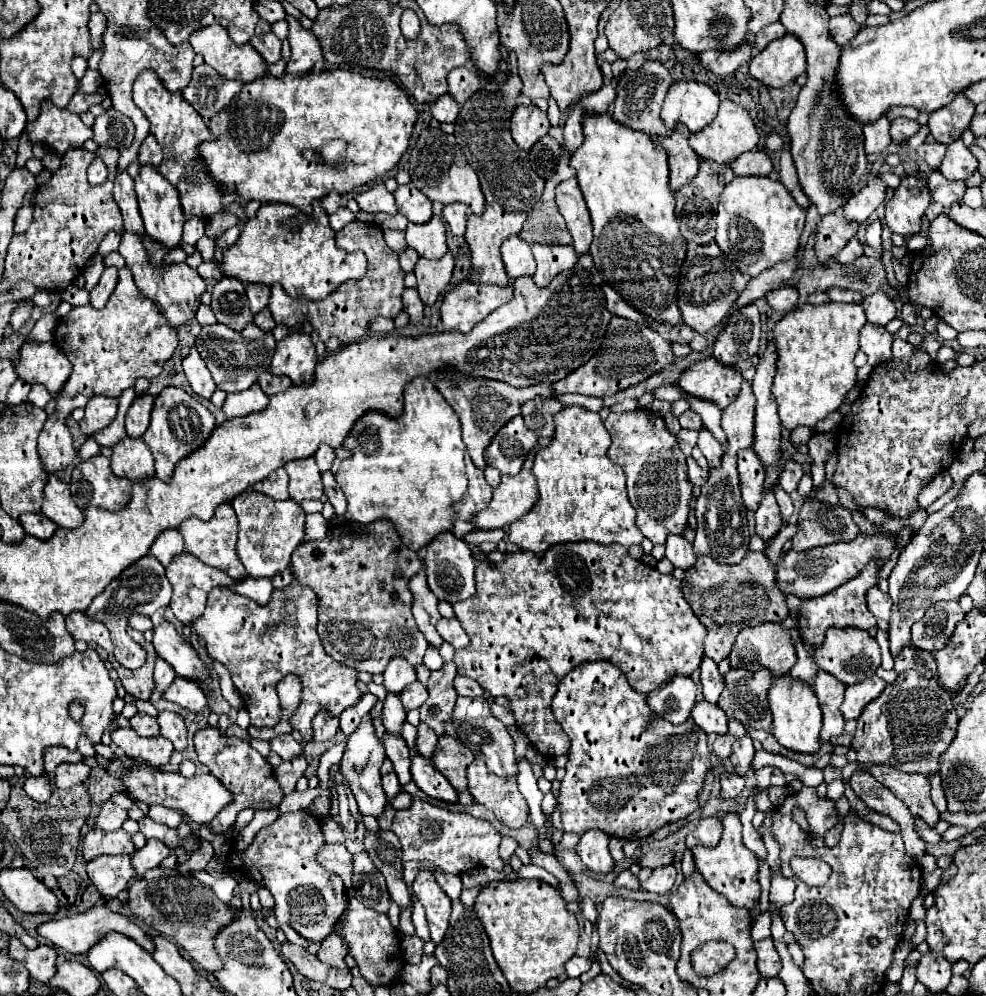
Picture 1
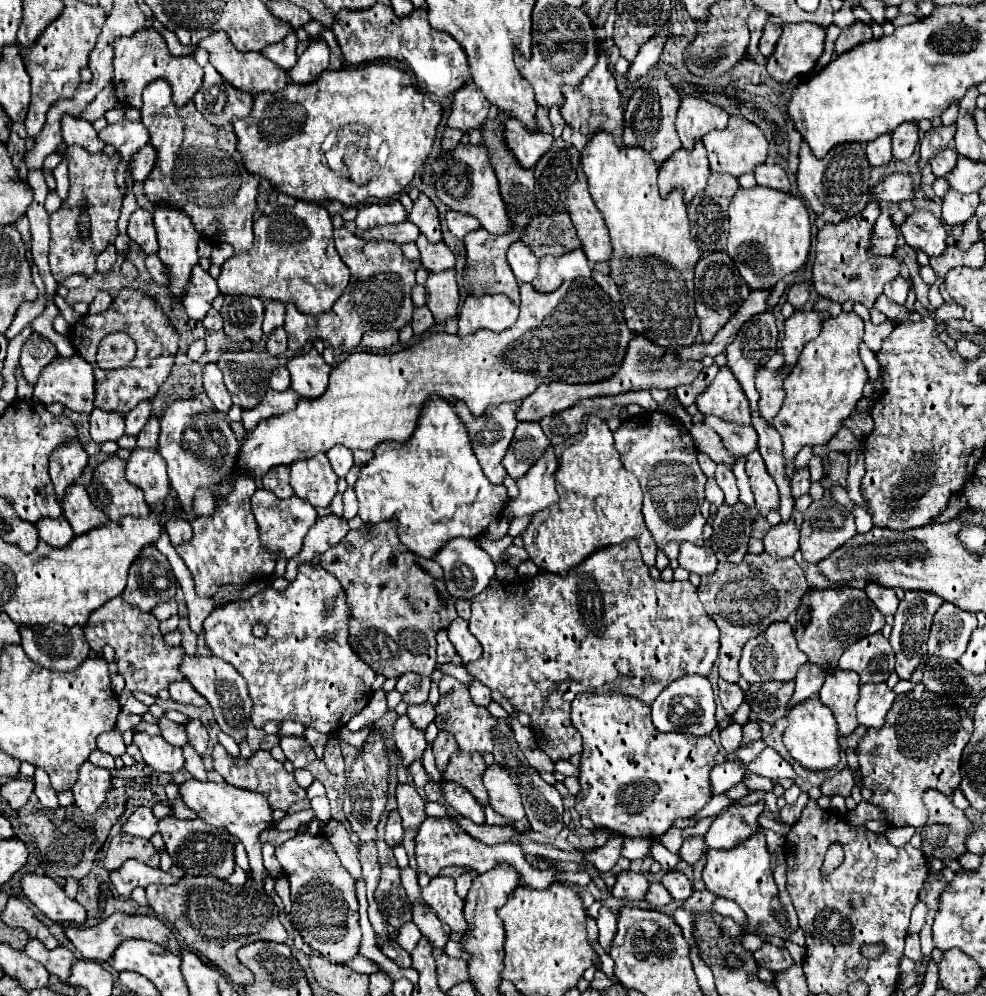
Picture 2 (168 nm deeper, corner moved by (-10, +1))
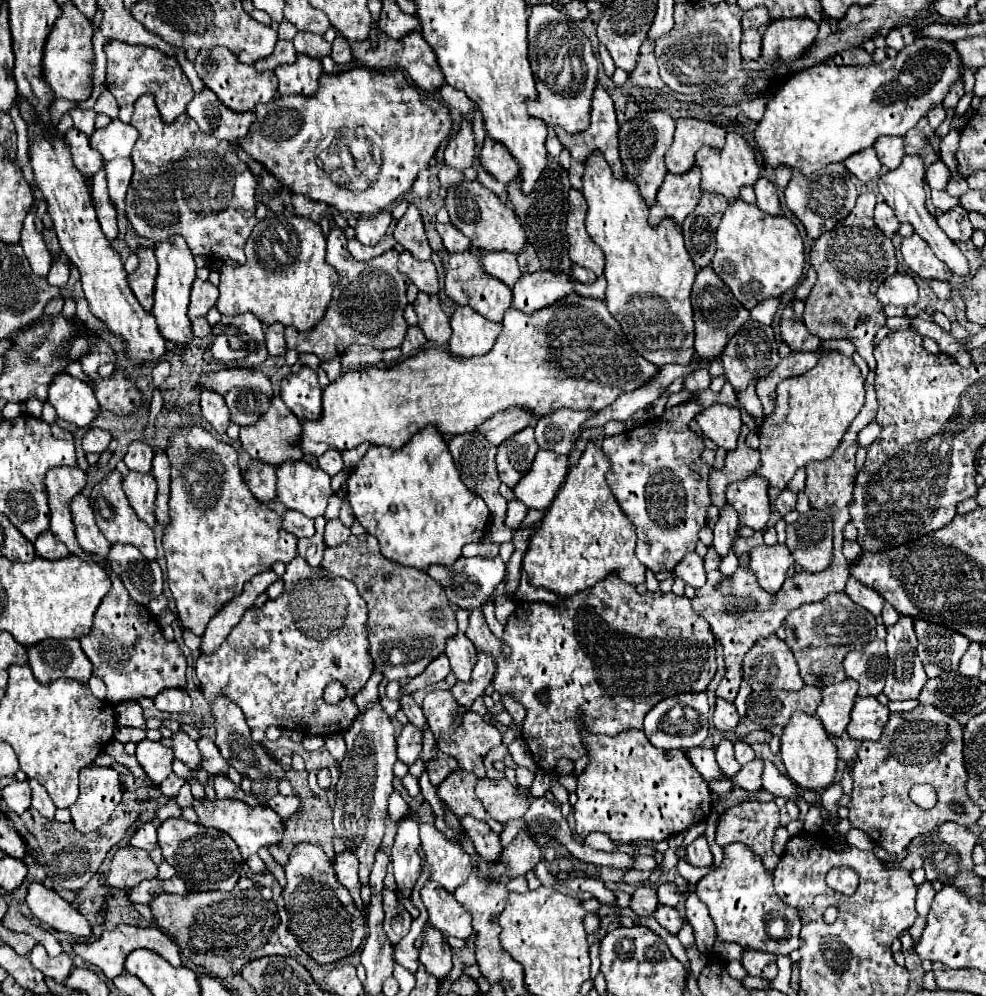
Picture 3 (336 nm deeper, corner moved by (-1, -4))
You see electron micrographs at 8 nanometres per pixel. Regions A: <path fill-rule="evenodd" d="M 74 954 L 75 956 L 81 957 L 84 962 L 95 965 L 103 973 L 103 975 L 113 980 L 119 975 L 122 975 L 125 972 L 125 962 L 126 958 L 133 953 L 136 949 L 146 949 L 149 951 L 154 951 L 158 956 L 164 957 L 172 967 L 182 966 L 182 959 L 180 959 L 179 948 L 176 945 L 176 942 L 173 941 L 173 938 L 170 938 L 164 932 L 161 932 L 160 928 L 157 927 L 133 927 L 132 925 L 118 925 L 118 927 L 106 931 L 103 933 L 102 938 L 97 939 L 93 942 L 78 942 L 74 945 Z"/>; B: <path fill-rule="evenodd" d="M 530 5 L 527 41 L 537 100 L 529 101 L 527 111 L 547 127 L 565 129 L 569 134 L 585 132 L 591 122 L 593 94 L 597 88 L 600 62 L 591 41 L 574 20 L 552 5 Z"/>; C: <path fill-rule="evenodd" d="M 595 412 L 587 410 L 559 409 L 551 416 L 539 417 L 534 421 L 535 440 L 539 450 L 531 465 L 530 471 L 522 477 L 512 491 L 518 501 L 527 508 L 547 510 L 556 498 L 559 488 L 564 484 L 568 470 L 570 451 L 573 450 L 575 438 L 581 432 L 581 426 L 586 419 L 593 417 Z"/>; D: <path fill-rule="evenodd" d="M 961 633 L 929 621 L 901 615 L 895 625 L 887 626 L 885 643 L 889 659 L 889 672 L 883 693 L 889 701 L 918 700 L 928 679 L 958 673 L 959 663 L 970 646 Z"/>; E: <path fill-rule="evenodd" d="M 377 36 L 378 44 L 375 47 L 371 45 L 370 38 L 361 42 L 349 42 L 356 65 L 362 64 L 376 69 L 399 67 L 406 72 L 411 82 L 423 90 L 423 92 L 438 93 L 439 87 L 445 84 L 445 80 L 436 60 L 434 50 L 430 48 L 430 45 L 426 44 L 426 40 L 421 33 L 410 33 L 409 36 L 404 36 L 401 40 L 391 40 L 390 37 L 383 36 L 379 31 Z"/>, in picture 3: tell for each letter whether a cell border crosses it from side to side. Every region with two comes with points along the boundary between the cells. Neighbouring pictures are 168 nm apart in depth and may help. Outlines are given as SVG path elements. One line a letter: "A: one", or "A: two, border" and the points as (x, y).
A: one
B: one
C: two, border (539, 449), (552, 450), (566, 456)
D: two, border (915, 619), (912, 625), (916, 638), (915, 653), (923, 666), (925, 674), (929, 678)
E: one

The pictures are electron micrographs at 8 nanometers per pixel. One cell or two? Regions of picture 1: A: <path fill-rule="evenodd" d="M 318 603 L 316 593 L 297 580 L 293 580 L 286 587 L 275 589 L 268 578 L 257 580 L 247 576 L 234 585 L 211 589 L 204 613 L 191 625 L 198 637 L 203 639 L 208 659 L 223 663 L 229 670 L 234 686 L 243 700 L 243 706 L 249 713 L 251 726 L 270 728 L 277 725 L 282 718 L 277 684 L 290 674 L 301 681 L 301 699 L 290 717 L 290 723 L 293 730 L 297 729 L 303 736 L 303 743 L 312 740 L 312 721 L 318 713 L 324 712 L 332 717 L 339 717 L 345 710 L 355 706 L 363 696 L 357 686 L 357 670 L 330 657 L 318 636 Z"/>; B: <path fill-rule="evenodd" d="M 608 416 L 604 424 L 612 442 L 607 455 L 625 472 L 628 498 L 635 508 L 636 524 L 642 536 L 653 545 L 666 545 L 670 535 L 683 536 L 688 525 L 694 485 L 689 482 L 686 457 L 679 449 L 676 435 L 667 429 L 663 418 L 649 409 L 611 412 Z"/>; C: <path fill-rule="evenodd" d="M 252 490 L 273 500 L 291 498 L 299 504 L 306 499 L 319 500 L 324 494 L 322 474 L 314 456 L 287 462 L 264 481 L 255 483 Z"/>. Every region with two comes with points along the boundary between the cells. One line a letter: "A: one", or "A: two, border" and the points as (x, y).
A: two, border (228, 586), (236, 594), (252, 598), (261, 604), (268, 601), (274, 588)
B: one
C: two, border (284, 467), (288, 479), (287, 491), (290, 497)

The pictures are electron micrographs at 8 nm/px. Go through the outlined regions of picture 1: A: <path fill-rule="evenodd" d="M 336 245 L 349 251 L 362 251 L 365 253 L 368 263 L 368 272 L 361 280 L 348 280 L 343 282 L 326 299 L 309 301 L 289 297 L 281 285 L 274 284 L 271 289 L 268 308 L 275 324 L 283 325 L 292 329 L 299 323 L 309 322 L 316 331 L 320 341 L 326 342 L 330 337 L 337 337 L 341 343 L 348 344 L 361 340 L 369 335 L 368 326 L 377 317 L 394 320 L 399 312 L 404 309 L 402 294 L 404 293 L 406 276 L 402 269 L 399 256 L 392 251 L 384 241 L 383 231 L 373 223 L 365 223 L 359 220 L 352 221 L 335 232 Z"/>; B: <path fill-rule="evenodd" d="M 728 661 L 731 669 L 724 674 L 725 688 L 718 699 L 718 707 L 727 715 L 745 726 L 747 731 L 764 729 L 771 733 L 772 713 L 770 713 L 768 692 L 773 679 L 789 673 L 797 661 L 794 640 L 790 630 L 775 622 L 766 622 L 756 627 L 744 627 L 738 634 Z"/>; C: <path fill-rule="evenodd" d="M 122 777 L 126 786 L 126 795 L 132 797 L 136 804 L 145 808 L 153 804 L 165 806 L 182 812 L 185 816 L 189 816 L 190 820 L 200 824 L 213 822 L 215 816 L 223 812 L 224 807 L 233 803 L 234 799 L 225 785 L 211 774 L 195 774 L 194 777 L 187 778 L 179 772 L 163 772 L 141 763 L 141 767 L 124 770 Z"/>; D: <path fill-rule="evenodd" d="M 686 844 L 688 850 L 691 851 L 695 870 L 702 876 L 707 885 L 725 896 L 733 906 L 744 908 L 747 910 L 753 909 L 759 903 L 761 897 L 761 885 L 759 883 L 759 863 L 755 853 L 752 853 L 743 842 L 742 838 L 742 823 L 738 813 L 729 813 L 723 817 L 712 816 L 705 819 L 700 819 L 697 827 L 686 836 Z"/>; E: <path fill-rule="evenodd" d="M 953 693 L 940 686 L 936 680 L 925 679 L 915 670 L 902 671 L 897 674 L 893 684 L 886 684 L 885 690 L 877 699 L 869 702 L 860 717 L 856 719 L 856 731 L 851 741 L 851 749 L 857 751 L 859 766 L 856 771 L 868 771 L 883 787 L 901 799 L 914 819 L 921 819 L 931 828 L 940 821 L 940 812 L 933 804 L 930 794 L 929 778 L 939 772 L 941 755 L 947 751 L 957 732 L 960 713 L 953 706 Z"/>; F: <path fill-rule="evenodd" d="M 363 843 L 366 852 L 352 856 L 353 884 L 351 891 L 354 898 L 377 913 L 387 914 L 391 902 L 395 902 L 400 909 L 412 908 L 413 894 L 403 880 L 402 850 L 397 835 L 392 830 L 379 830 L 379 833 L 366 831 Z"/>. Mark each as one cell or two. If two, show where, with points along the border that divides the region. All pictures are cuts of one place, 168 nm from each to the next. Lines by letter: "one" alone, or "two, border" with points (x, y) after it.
A: one
B: two, border (731, 669), (745, 668), (755, 672), (760, 668), (766, 668), (773, 678)
C: one
D: two, border (721, 817), (721, 835), (717, 843), (712, 847), (696, 845), (689, 849)
E: two, border (870, 771), (875, 764), (887, 764), (903, 772), (920, 773), (927, 777)
F: two, border (366, 852), (374, 866), (384, 877), (392, 901)

